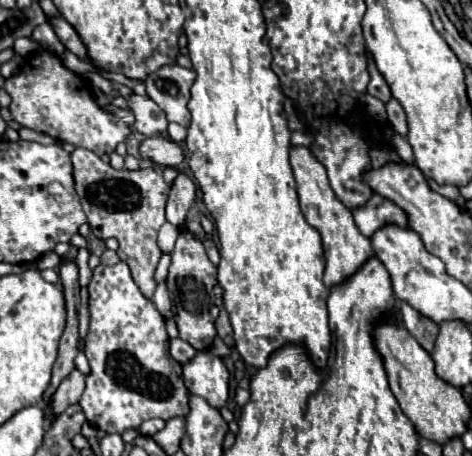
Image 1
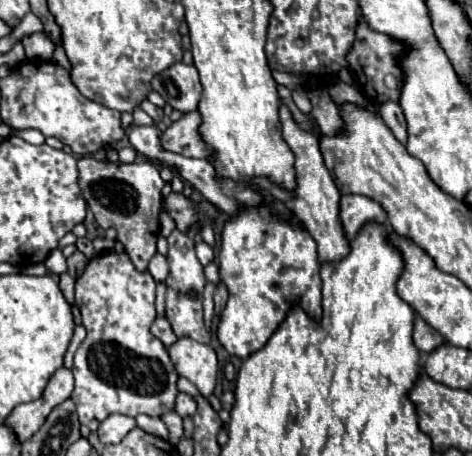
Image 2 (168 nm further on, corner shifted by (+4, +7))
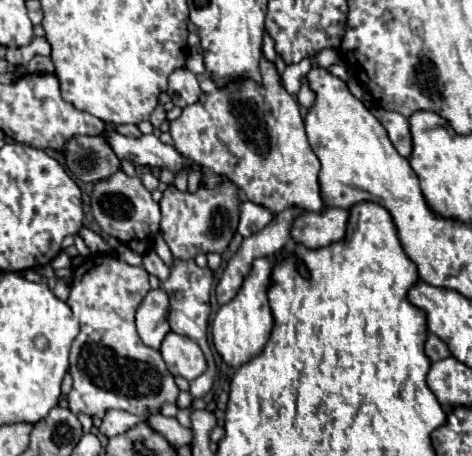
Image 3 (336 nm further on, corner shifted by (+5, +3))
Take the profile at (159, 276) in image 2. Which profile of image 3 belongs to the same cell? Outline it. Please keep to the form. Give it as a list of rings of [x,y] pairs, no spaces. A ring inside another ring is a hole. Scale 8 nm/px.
[[[150,249],[150,251],[146,251],[144,255],[142,255],[142,259],[144,259],[144,269],[150,273],[150,275],[156,275],[162,283],[168,279],[168,275],[170,275],[170,269],[164,265],[164,261],[156,255],[156,251],[154,249]]]

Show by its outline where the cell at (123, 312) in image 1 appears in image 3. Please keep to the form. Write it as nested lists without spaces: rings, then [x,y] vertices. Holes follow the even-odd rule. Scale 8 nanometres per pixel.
[[[90,255],[84,259],[80,267],[74,269],[68,305],[72,313],[80,319],[80,333],[74,339],[70,353],[70,375],[74,379],[74,385],[68,395],[68,403],[72,413],[82,411],[92,417],[104,417],[104,411],[108,409],[124,409],[128,413],[142,415],[142,413],[156,413],[162,403],[176,403],[178,387],[174,383],[174,377],[168,373],[164,359],[156,349],[146,347],[136,333],[134,313],[148,291],[150,283],[146,269],[132,267],[116,259],[114,255]]]

